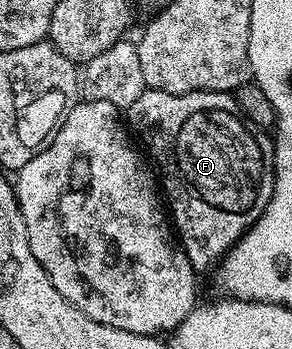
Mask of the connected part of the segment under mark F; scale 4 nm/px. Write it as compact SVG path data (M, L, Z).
M145 89L142 97L126 108L126 123L146 151L148 146L147 154L162 180L175 234L190 265L197 273L211 272L224 254L256 224L258 217L262 217L266 205L270 205L274 193L273 140L269 136L267 139L261 128L244 118L235 94L227 91L191 91L179 95Z

